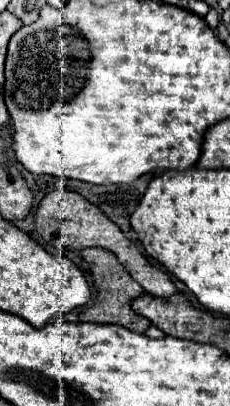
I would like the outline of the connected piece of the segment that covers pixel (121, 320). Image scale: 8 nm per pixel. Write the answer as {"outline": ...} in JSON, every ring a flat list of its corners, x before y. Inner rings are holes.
{"outline":[[86,248,82,252,82,258,90,264,90,272,92,272,92,278,94,278,94,286,96,286,96,292,98,292,98,300,92,308,88,308,88,312,80,312,80,322,94,322,94,324,118,324,118,326,124,326,132,332,138,332,138,334,144,334,152,324,144,318,144,316,138,316,134,310,132,310,132,300,142,296,144,294,144,288,126,272,126,268,108,252,108,250,102,250,102,248]]}

